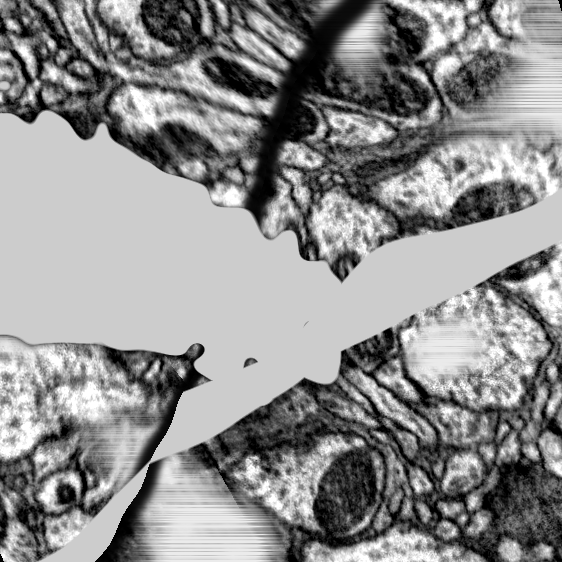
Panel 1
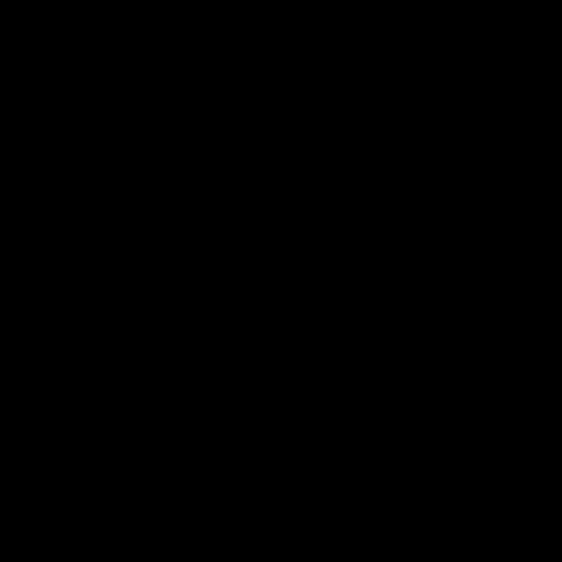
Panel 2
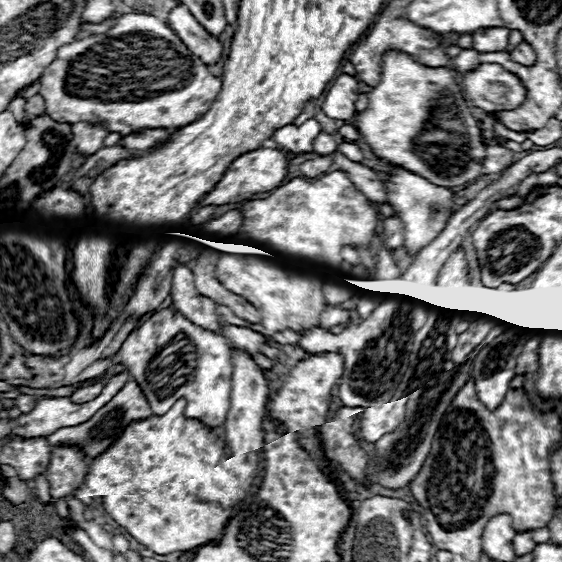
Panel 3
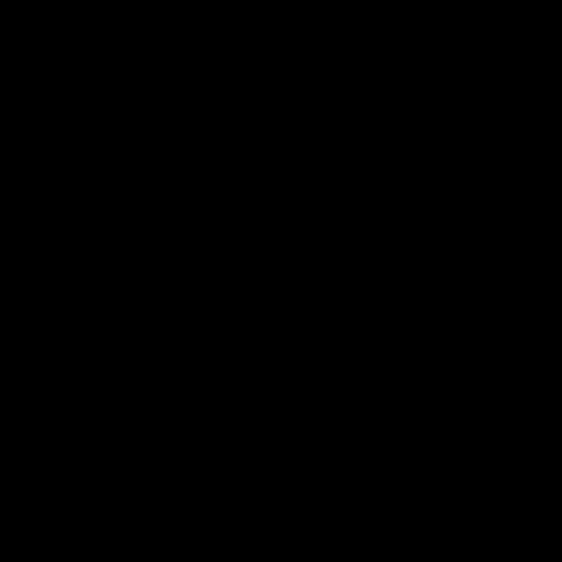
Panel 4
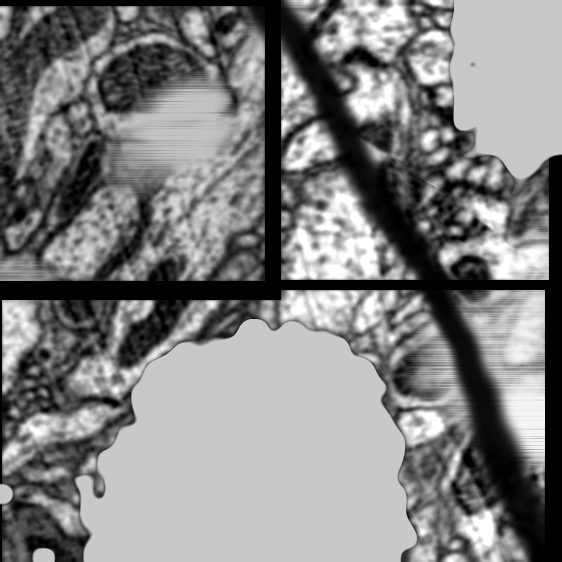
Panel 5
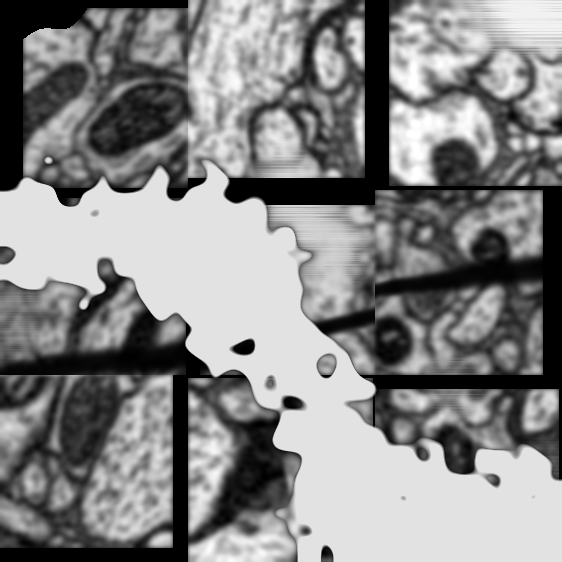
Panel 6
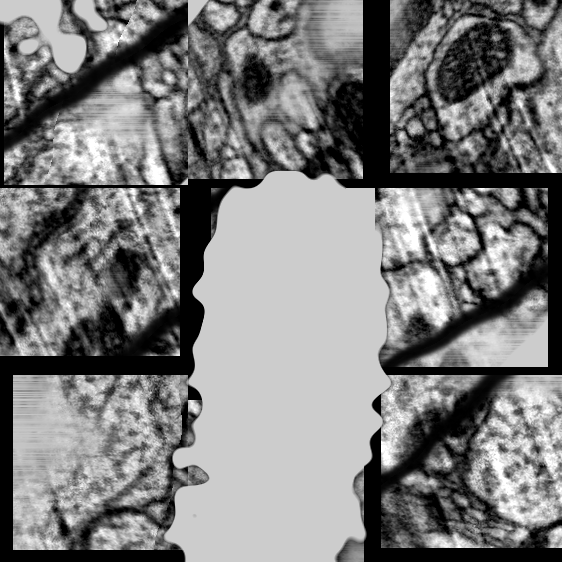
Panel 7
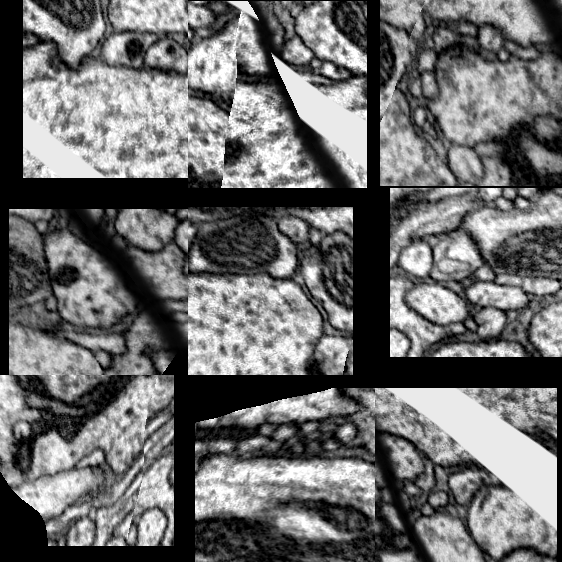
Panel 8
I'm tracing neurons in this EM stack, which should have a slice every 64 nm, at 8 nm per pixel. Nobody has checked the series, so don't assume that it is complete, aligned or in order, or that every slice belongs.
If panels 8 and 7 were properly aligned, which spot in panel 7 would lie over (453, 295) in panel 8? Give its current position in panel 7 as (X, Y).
(265, 0)

